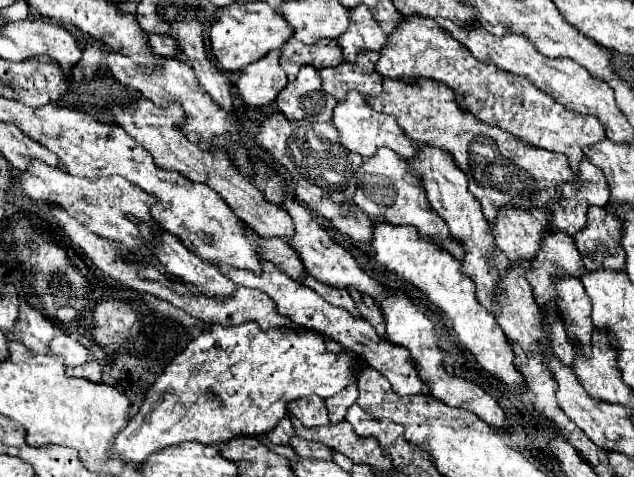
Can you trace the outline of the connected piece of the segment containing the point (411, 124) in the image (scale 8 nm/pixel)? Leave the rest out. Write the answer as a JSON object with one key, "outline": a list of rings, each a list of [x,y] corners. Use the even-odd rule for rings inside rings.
{"outline":[[[384,79],[382,95],[368,99],[368,105],[372,105],[376,111],[394,115],[404,133],[418,143],[450,153],[454,163],[466,173],[468,189],[480,201],[488,221],[496,217],[502,205],[516,205],[524,209],[538,207],[548,211],[548,205],[558,199],[558,183],[576,179],[564,155],[528,147],[520,137],[490,127],[478,121],[474,115],[462,111],[454,101],[450,87],[432,81],[408,85],[396,79]]]}

